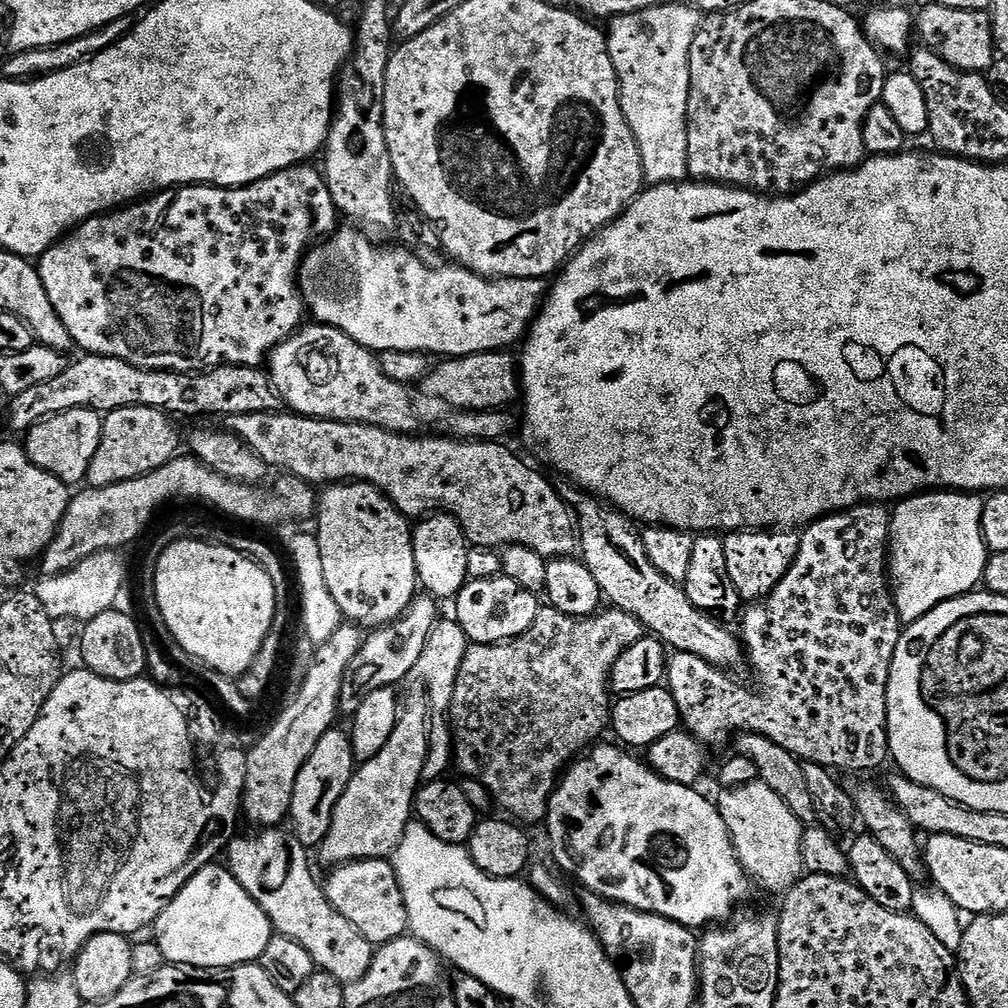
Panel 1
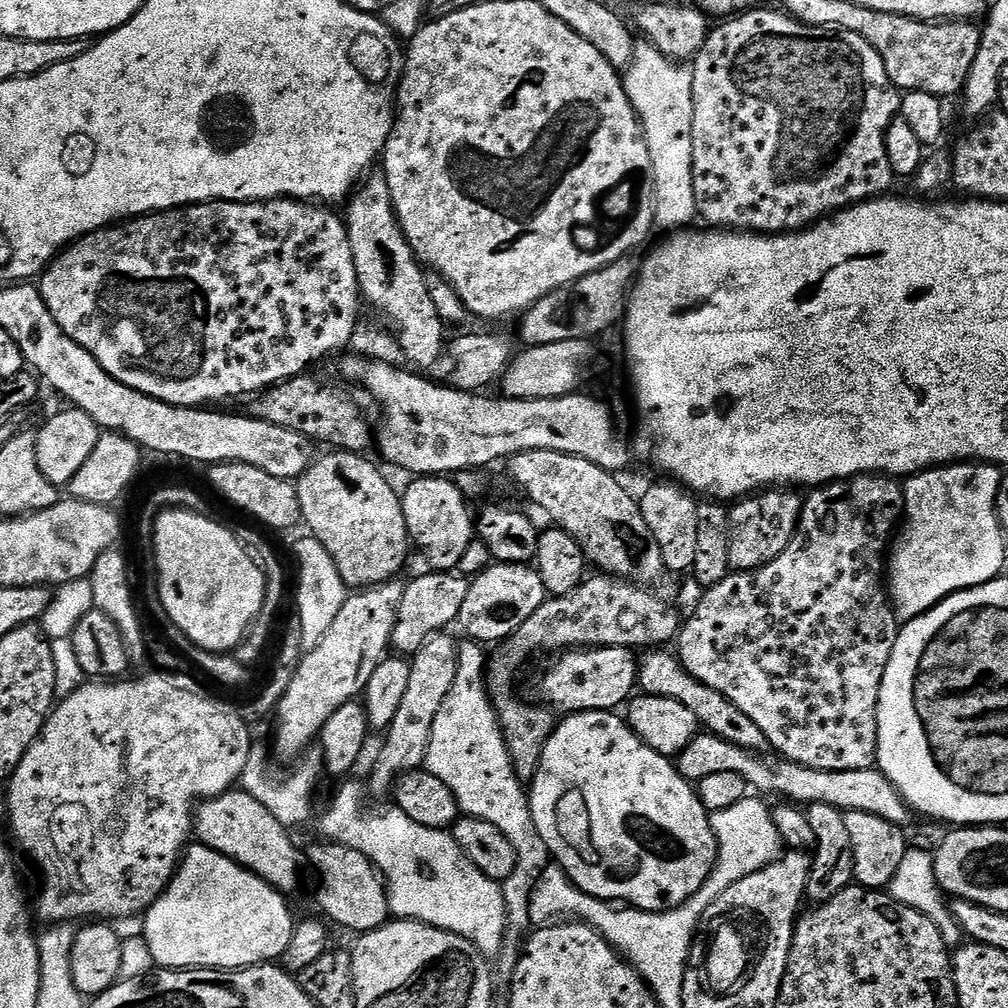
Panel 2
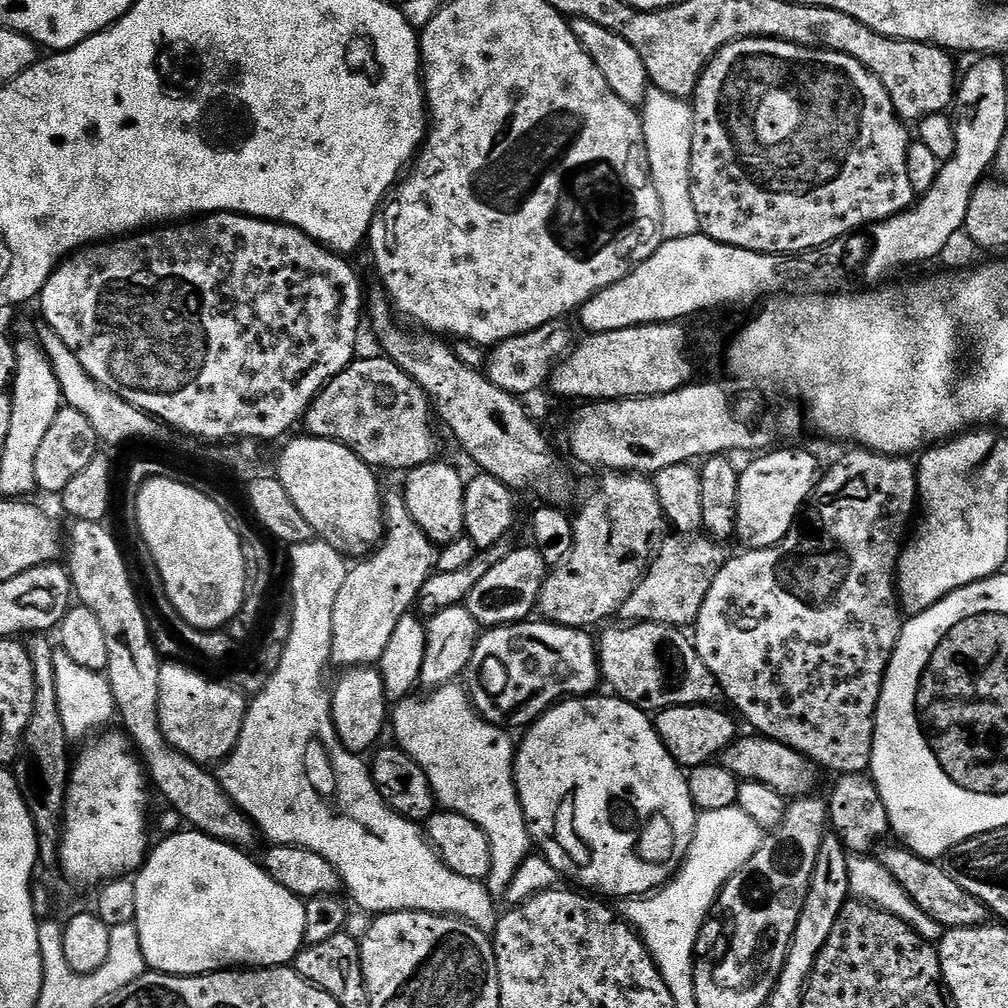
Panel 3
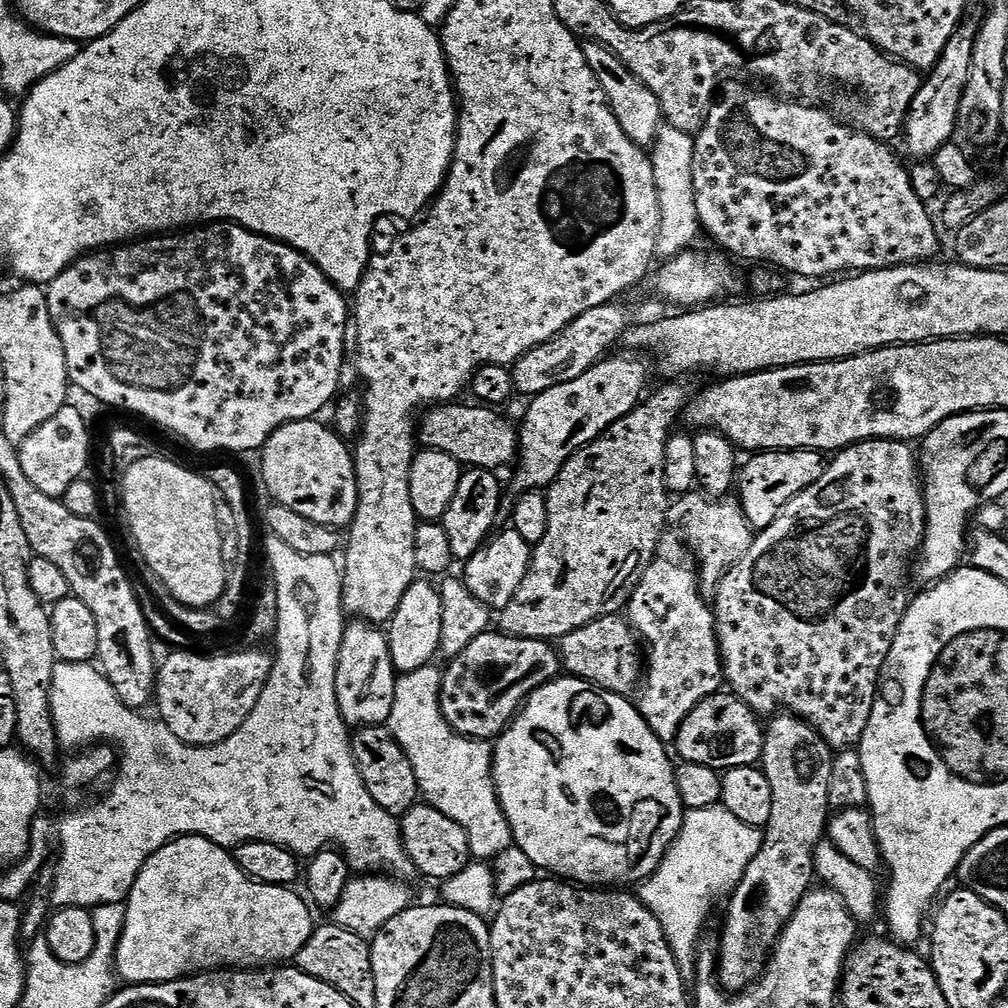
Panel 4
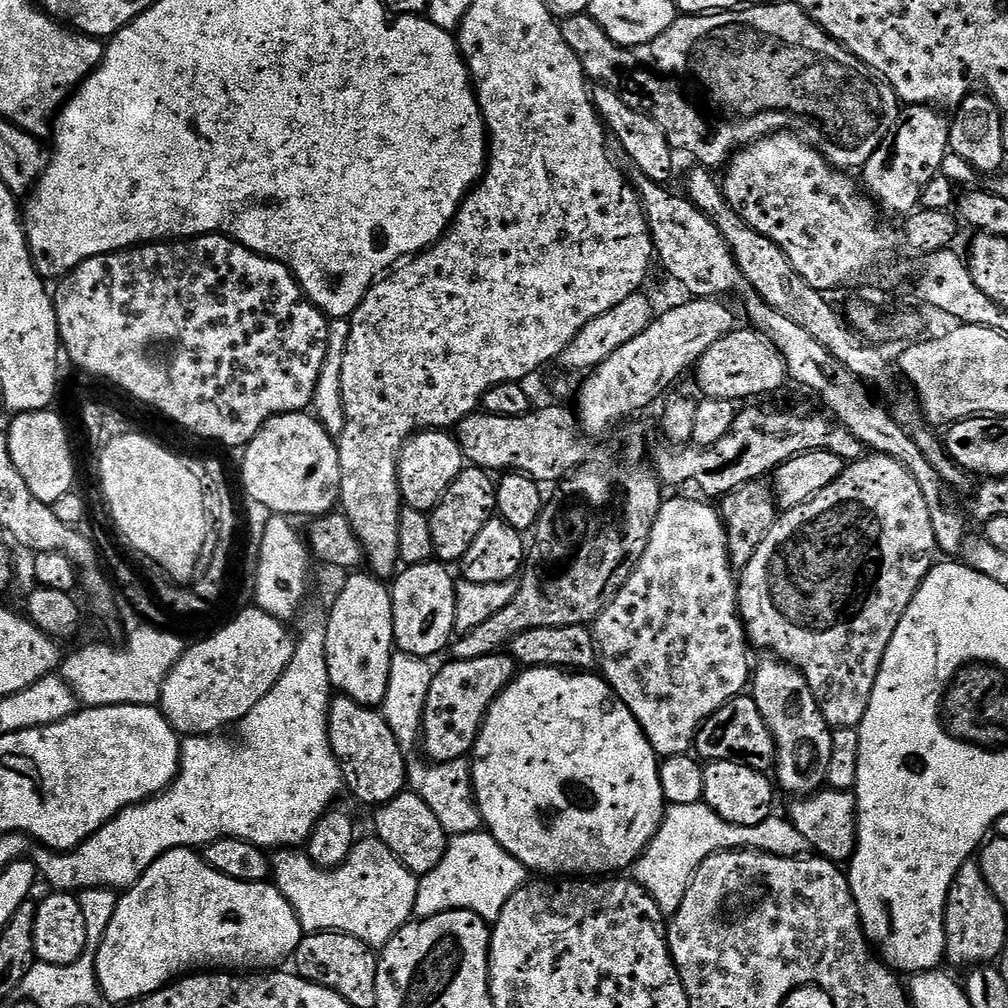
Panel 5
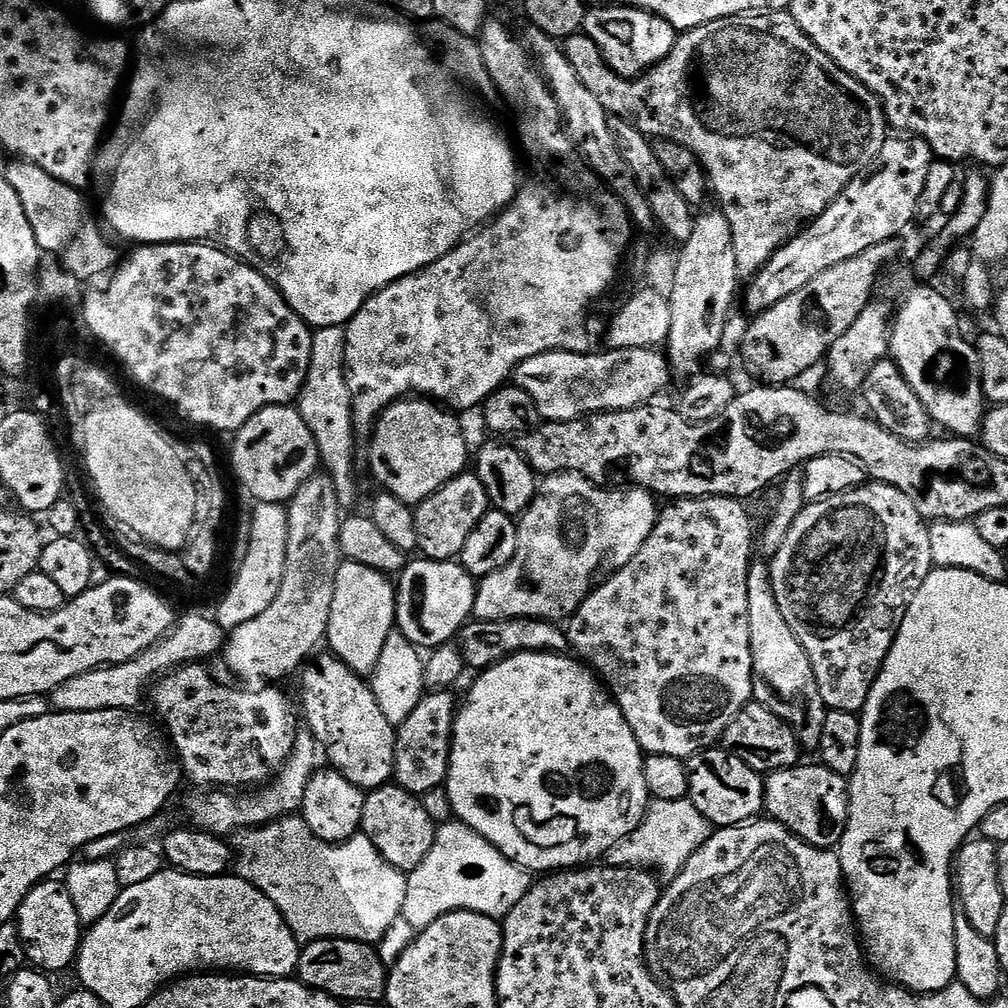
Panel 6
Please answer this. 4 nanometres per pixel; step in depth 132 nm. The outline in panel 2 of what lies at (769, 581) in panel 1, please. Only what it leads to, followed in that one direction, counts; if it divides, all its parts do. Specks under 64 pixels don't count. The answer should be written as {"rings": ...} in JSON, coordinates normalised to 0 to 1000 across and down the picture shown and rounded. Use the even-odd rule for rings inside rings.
{"rings":[[[758,486],[739,492],[725,501],[722,513],[726,519],[724,530],[724,564],[726,567],[746,567],[760,562],[780,546],[794,520],[796,496],[786,486]]]}

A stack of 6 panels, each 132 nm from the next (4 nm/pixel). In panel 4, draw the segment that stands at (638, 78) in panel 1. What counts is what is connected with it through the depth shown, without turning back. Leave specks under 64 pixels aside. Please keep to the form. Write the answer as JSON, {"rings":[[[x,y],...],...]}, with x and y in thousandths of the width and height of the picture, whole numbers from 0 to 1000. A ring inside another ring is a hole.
{"rings":[[[666,125],[656,126],[651,141],[645,148],[649,185],[653,188],[655,201],[655,227],[651,241],[651,253],[655,256],[666,256],[688,245],[690,233],[696,227],[692,208],[688,200],[688,145],[689,138],[684,132]]]}

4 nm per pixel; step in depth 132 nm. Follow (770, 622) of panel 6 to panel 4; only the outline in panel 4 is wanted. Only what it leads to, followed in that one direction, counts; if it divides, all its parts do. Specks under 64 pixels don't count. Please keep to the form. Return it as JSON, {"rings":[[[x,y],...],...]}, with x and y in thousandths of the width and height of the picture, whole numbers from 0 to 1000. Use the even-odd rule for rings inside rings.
{"rings":[[[771,708],[761,715],[756,764],[760,768],[760,776],[764,776],[768,800],[764,800],[764,815],[761,821],[757,822],[756,839],[752,847],[748,847],[748,855],[744,855],[740,867],[725,886],[726,894],[723,895],[722,906],[718,909],[718,922],[714,925],[712,971],[715,980],[723,986],[737,984],[758,967],[764,942],[770,939],[770,935],[784,915],[788,903],[807,880],[810,869],[809,847],[813,834],[818,832],[823,813],[821,793],[826,749],[826,742],[817,735],[815,728],[812,728],[812,724],[805,722],[794,711]]]}

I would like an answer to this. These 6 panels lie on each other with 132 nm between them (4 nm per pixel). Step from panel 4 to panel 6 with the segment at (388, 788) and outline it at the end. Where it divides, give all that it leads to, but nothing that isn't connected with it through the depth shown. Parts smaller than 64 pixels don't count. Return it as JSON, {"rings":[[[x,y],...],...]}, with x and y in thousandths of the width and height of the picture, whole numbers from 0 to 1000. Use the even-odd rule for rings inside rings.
{"rings":[[[320,650],[307,654],[300,667],[302,676],[298,679],[298,698],[302,701],[305,725],[319,739],[320,749],[322,746],[329,757],[326,758],[328,765],[339,768],[339,772],[351,776],[351,780],[368,784],[390,777],[393,768],[394,719],[388,718],[379,709],[379,703],[375,701],[375,692],[371,692],[368,678],[362,672],[347,665],[347,661],[343,661],[343,657],[339,657],[333,651]]]}

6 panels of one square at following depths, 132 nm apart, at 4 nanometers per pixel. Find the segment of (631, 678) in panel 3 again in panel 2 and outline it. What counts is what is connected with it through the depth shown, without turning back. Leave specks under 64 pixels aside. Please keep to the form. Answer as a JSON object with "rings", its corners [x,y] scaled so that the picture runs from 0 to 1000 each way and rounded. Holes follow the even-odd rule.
{"rings":[[[647,645],[640,651],[643,652],[640,655],[638,652],[634,656],[633,683],[636,688],[645,690],[660,690],[677,696],[677,700],[688,704],[688,712],[696,720],[697,725],[705,726],[706,729],[716,732],[736,744],[751,748],[763,745],[762,730],[756,728],[756,723],[741,708],[736,708],[736,704],[732,704],[732,700],[728,700],[728,696],[724,696],[716,688],[712,688],[712,685],[692,677],[676,661],[674,654],[668,648],[666,651],[663,645]]]}

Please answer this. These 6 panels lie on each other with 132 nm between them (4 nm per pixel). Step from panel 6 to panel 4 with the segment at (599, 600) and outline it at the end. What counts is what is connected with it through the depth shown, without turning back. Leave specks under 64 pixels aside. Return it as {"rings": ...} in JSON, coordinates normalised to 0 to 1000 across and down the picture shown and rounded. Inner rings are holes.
{"rings":[[[678,539],[662,540],[652,547],[651,555],[635,572],[629,589],[623,594],[621,614],[641,644],[641,662],[637,668],[637,682],[633,687],[635,707],[651,731],[661,740],[667,740],[670,739],[671,729],[681,708],[685,708],[692,696],[715,686],[720,676],[710,632],[710,612],[703,596],[702,599],[698,596],[701,595],[699,588],[694,586],[692,564]]]}

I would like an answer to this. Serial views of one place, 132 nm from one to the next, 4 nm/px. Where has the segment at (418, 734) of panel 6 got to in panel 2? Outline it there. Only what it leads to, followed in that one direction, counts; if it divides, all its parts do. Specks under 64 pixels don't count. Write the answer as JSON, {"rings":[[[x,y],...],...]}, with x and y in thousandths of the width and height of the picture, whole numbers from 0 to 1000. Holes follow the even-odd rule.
{"rings":[[[626,643],[560,645],[549,655],[552,656],[541,665],[536,675],[535,693],[553,707],[605,706],[614,703],[614,698],[622,699],[632,686],[635,661],[632,648]]]}

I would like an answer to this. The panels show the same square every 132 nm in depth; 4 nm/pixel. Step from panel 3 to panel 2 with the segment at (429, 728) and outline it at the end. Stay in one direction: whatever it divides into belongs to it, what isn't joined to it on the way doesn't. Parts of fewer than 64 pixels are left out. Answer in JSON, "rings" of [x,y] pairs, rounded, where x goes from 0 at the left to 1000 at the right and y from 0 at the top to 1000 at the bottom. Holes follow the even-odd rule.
{"rings":[[[461,634],[456,639],[456,660],[454,669],[450,673],[450,681],[446,681],[446,688],[442,688],[442,696],[438,696],[438,704],[431,712],[431,720],[427,724],[427,736],[421,749],[420,761],[431,772],[438,772],[442,780],[450,788],[457,807],[470,812],[478,812],[494,819],[498,827],[502,827],[503,834],[510,841],[512,854],[504,871],[498,874],[496,886],[500,892],[500,939],[496,941],[490,952],[488,966],[488,979],[492,982],[503,982],[508,978],[510,962],[514,958],[514,950],[518,943],[518,938],[529,920],[526,911],[526,891],[530,887],[532,872],[545,860],[546,850],[542,835],[532,825],[528,801],[524,795],[524,786],[517,774],[512,771],[512,765],[508,760],[508,753],[504,747],[504,741],[500,735],[500,729],[496,727],[496,715],[492,712],[492,703],[484,692],[482,682],[482,647],[471,635]]]}

